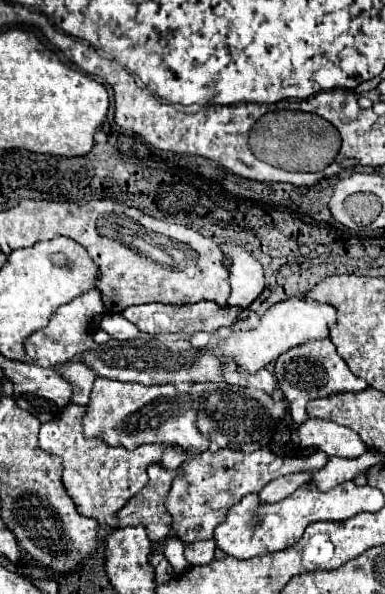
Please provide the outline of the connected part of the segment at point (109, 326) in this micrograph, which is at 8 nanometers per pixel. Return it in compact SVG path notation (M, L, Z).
M107 314L101 322L101 330L105 330L109 336L113 336L117 340L131 340L131 338L139 336L137 326L119 314Z

